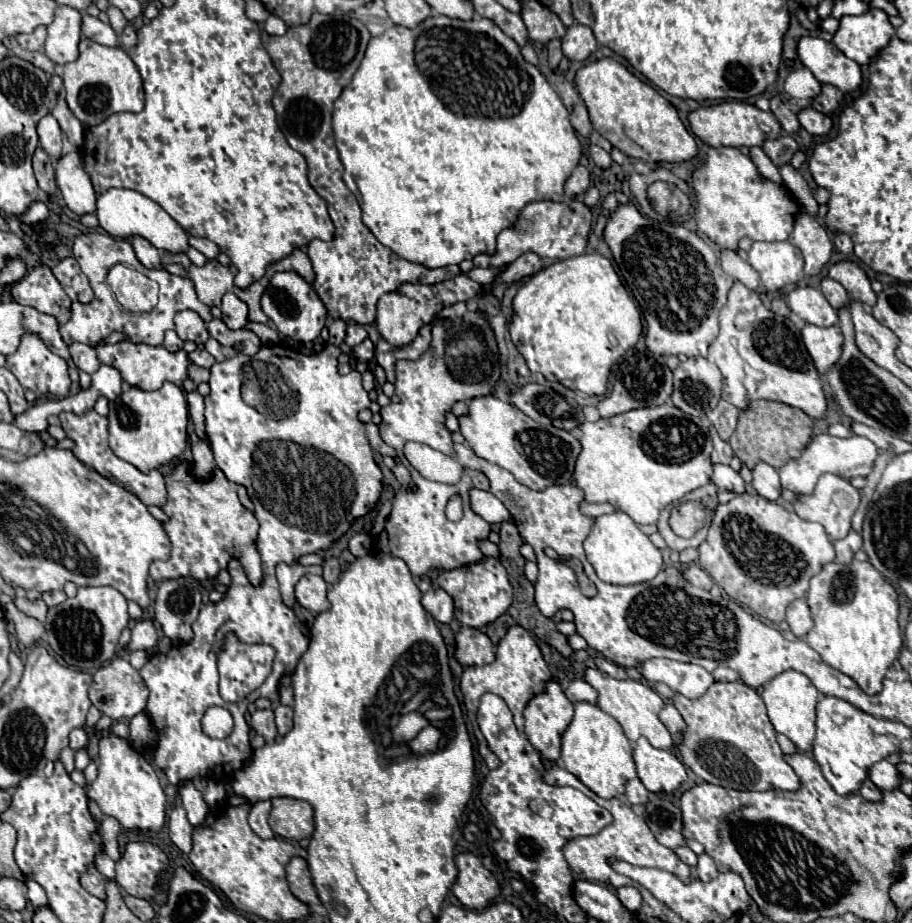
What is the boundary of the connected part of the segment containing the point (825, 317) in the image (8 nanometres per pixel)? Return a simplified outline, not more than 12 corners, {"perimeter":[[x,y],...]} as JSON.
{"perimeter":[[793,288],[787,306],[805,322],[835,326],[837,310],[821,290]]}

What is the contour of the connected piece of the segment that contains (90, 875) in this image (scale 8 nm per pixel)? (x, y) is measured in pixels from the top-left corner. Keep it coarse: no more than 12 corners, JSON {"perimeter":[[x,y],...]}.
{"perimeter":[[95,866],[81,876],[89,894],[105,900],[105,878]]}

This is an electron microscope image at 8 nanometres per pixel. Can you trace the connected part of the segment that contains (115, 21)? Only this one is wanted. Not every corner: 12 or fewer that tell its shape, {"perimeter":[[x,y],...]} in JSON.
{"perimeter":[[117,6],[107,8],[109,24],[121,36],[127,26],[125,16]]}

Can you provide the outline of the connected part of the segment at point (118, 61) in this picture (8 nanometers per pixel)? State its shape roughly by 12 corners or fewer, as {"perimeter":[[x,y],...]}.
{"perimeter":[[83,38],[65,64],[67,106],[85,126],[143,110],[121,48]]}

